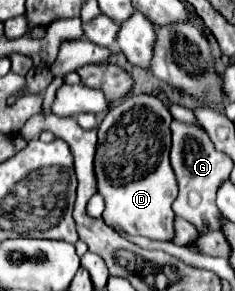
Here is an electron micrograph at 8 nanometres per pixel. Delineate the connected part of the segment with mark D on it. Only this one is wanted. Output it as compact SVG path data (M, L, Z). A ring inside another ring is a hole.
M149 94L127 96L121 104L113 106L99 126L99 142L95 152L95 178L97 192L105 200L103 220L111 228L119 228L129 236L145 236L153 240L171 240L173 238L173 210L171 204L177 198L177 182L173 168L169 164L169 146L171 146L171 124L173 116L167 106Z

